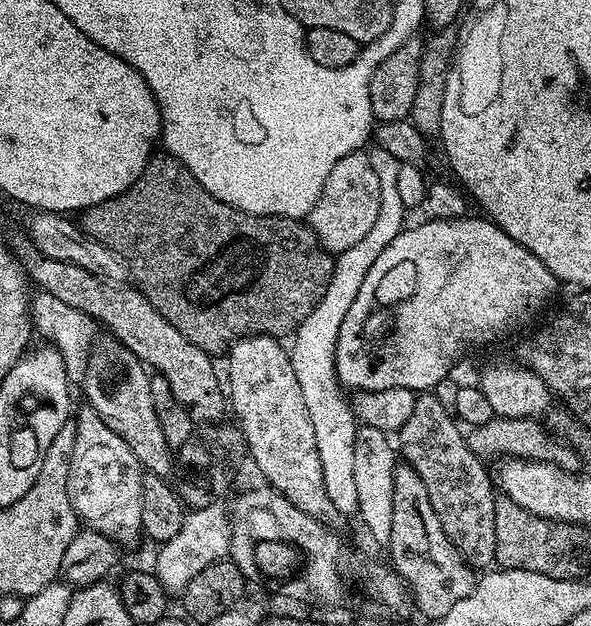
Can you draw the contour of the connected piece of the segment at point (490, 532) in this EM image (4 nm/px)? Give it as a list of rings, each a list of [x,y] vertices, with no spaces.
[[[432,392],[421,393],[410,420],[398,431],[398,450],[403,461],[422,476],[426,496],[430,496],[430,504],[456,551],[469,566],[488,568],[496,560],[494,508],[498,494],[489,471],[484,471],[485,463],[469,448],[459,429],[457,419],[442,408]]]

